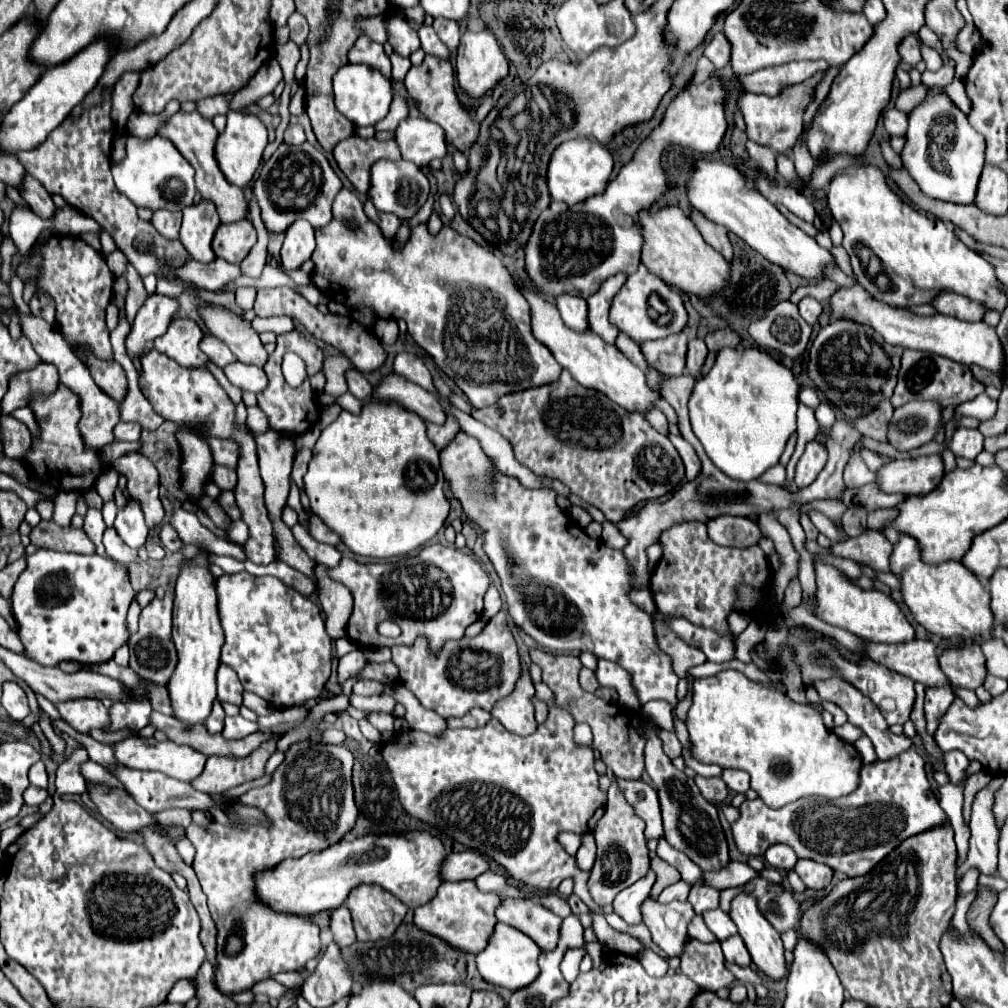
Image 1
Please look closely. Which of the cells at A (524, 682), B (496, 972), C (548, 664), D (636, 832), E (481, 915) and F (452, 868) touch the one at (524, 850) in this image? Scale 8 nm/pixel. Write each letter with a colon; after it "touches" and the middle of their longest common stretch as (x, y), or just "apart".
A: touches (509, 730)
B: apart
C: touches (555, 703)
D: touches (603, 813)
E: apart
F: touches (479, 852)

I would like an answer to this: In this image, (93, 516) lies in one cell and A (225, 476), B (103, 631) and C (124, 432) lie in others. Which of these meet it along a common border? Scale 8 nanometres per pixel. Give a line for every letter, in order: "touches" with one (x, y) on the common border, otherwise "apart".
A: apart
B: touches (101, 555)
C: apart

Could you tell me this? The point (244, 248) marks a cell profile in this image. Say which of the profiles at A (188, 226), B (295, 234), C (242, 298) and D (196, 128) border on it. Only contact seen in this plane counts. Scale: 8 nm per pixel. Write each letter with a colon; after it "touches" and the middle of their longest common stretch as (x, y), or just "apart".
A: touches (212, 240)
B: apart
C: apart
D: touches (233, 220)

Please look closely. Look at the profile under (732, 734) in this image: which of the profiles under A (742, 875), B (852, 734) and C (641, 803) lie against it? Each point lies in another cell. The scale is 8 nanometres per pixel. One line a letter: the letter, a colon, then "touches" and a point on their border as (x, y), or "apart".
A: apart
B: touches (841, 738)
C: apart

